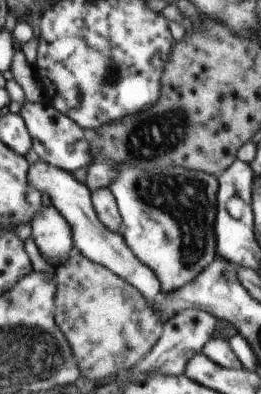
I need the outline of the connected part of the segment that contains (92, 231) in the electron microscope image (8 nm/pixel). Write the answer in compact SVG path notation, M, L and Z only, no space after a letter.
M40 159L31 164L28 173L31 188L45 192L50 198L50 204L68 221L75 251L79 251L94 263L104 265L112 273L116 273L118 277L128 281L143 294L143 298L147 300L149 307L153 308L153 312L158 312L154 307L155 294L160 290L157 276L148 265L145 265L133 254L120 232L110 231L105 228L104 224L101 224L95 209L92 207L91 192L88 188L78 183L67 171L57 169Z

